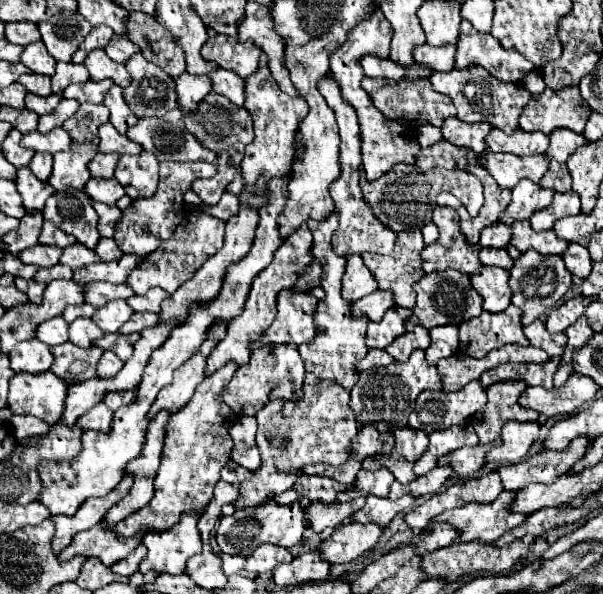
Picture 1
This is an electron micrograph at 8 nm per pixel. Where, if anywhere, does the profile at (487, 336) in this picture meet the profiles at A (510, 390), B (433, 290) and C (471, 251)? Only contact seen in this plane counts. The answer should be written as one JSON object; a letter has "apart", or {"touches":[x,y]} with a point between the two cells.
{"A":"apart","B":{"touches":[470,318]},"C":"apart"}

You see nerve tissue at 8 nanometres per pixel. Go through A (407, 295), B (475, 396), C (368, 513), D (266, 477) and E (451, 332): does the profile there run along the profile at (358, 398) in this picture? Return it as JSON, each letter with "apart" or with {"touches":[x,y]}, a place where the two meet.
{"A":"apart","B":{"touches":[416,399]},"C":"apart","D":{"touches":[351,409]},"E":{"touches":[427,360]}}

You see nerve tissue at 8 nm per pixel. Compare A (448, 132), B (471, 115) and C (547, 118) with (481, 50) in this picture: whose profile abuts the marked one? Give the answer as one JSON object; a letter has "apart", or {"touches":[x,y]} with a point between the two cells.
{"A":"apart","B":{"touches":[488,72]},"C":"apart"}

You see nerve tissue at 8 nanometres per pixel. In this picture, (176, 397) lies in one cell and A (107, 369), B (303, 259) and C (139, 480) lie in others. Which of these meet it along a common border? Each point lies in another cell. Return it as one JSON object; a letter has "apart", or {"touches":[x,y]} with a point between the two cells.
{"A":"apart","B":{"touches":[213,348]},"C":{"touches":[159,412]}}

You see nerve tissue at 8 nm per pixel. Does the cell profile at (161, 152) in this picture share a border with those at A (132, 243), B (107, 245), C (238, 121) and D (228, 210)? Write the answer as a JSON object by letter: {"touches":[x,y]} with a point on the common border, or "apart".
{"A":{"touches":[188,161]},"B":"apart","C":{"touches":[198,139]},"D":"apart"}

